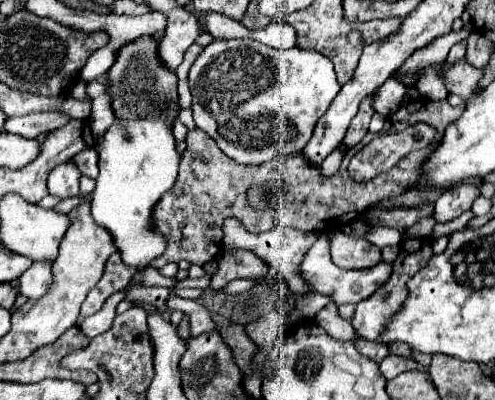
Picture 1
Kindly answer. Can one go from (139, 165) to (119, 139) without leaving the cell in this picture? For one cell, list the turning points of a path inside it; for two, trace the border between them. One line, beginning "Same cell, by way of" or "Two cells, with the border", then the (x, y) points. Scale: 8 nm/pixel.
Same cell, by way of (123, 153)

